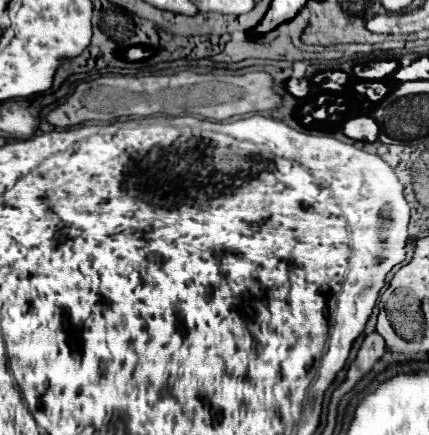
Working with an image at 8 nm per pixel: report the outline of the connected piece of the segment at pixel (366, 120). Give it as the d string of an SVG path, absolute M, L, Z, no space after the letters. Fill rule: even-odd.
M356 116L356 118L350 118L346 124L344 124L344 134L350 136L352 140L362 140L362 142L374 142L378 140L378 134L380 134L380 128L378 128L378 122L370 116Z

